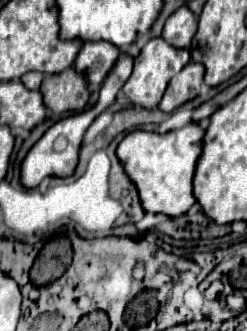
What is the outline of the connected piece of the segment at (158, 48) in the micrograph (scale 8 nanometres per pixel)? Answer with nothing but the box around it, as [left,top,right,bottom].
[122,38,190,108]

